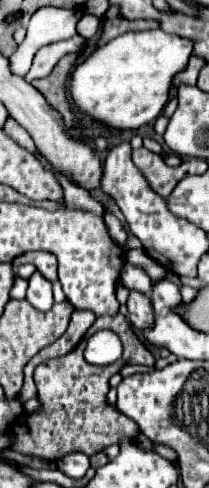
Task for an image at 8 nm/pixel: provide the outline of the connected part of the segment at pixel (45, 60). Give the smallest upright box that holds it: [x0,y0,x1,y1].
[27,34,85,83]

